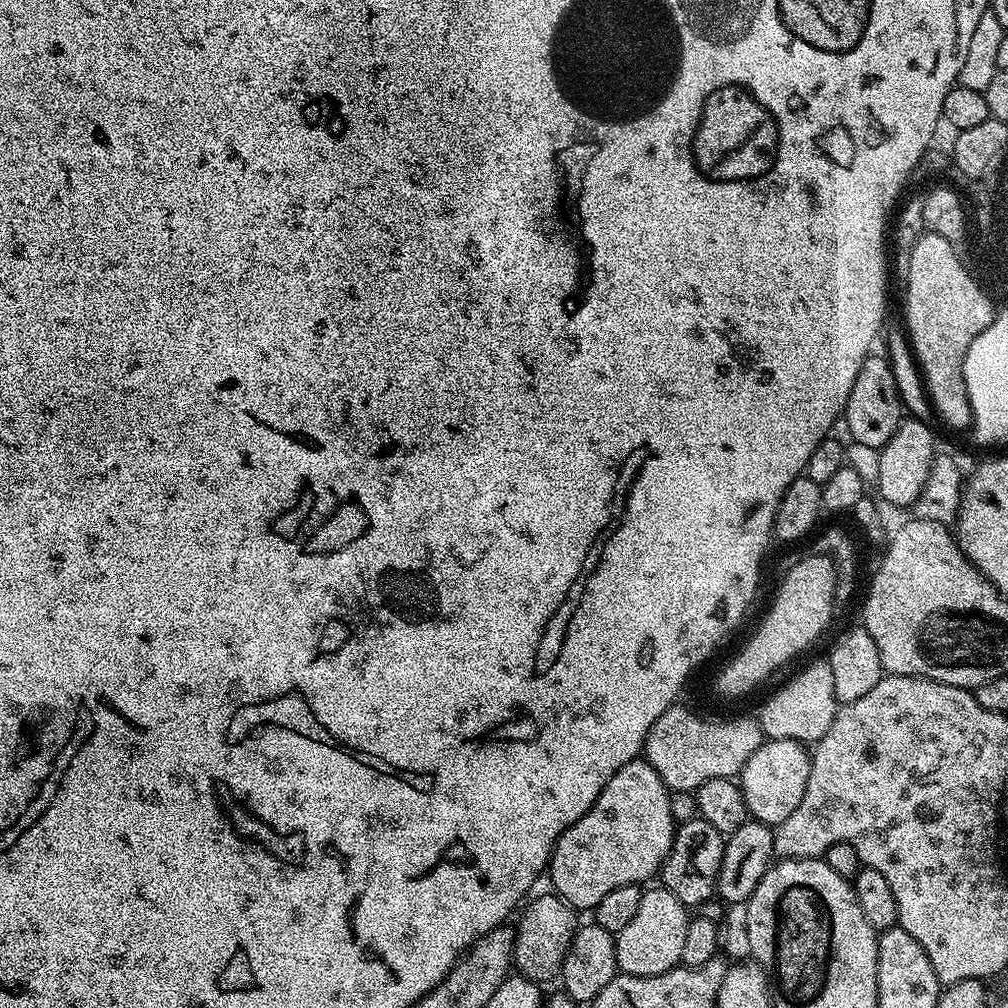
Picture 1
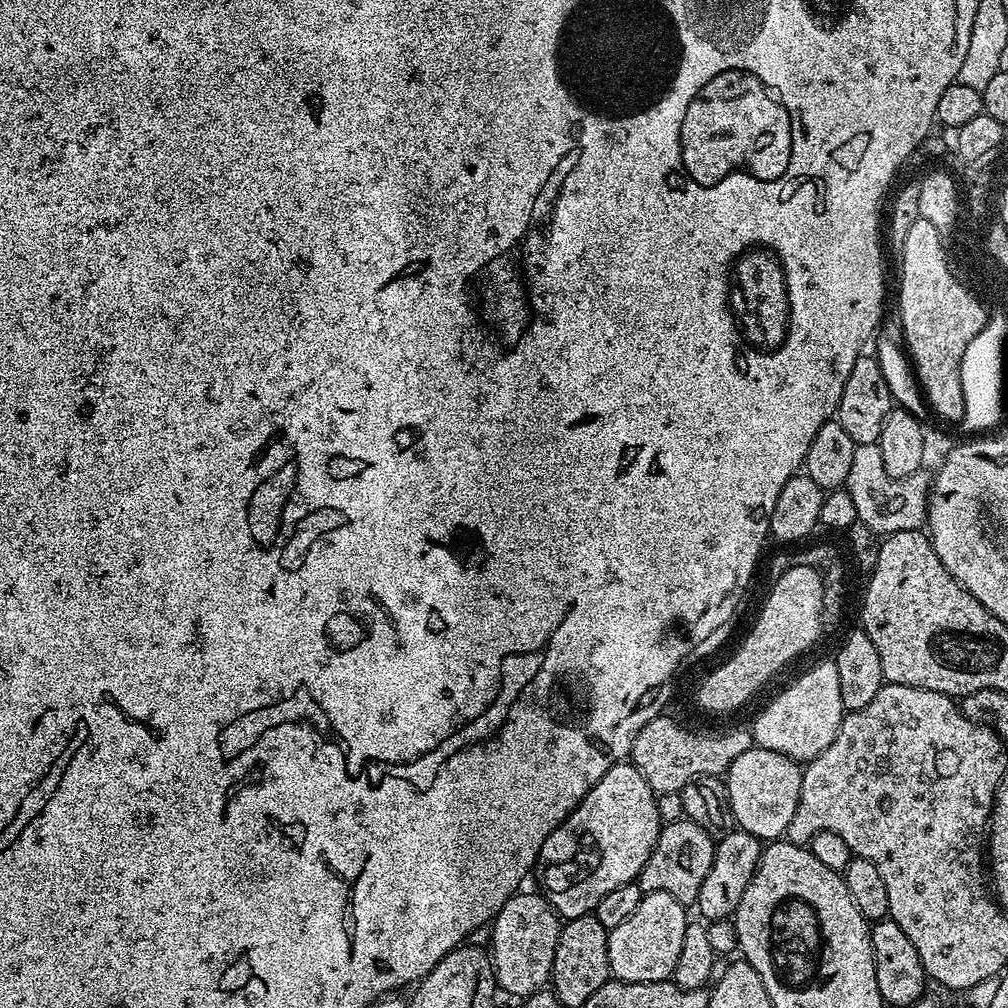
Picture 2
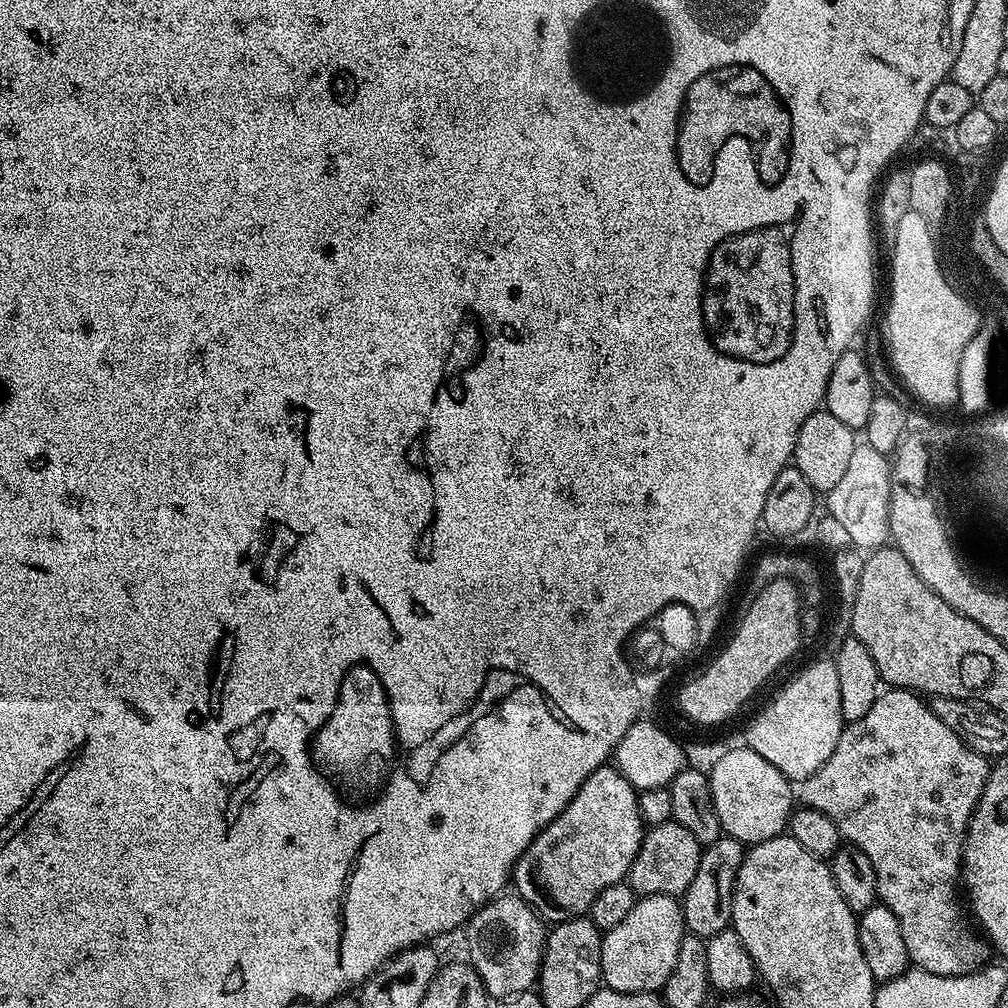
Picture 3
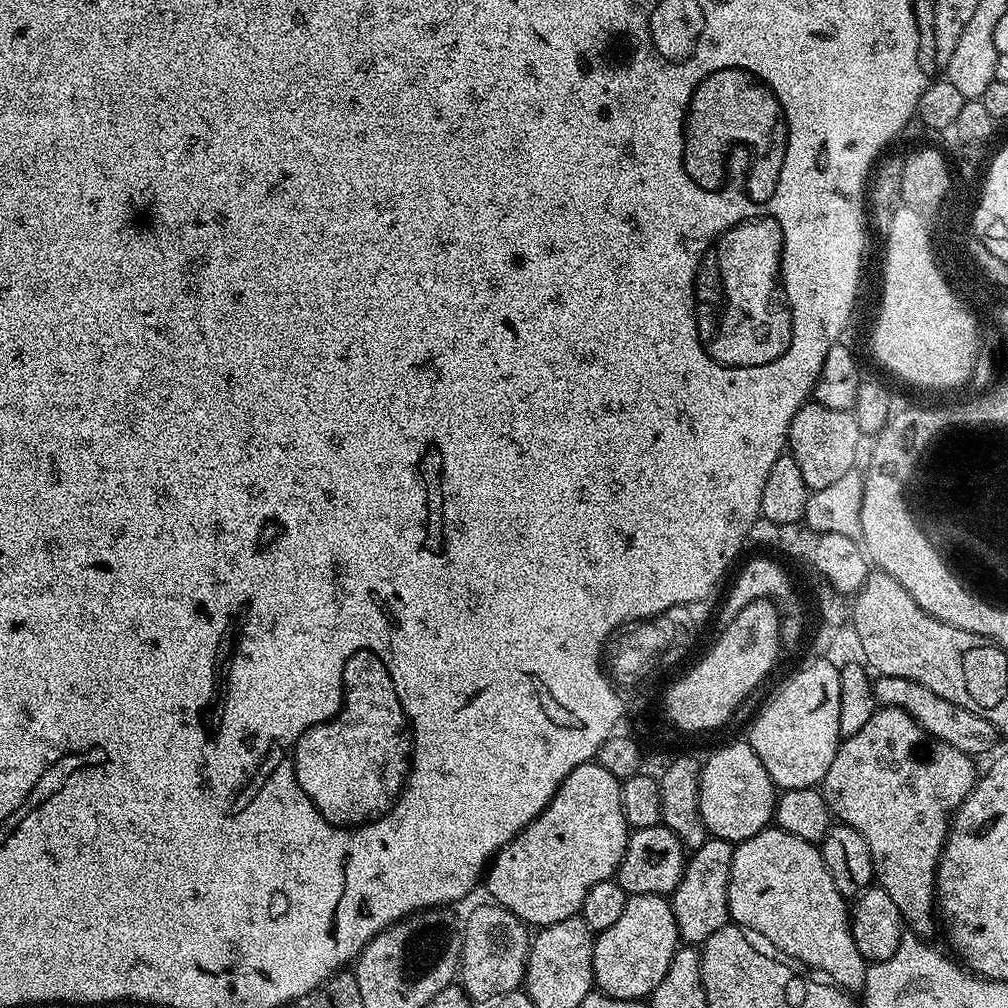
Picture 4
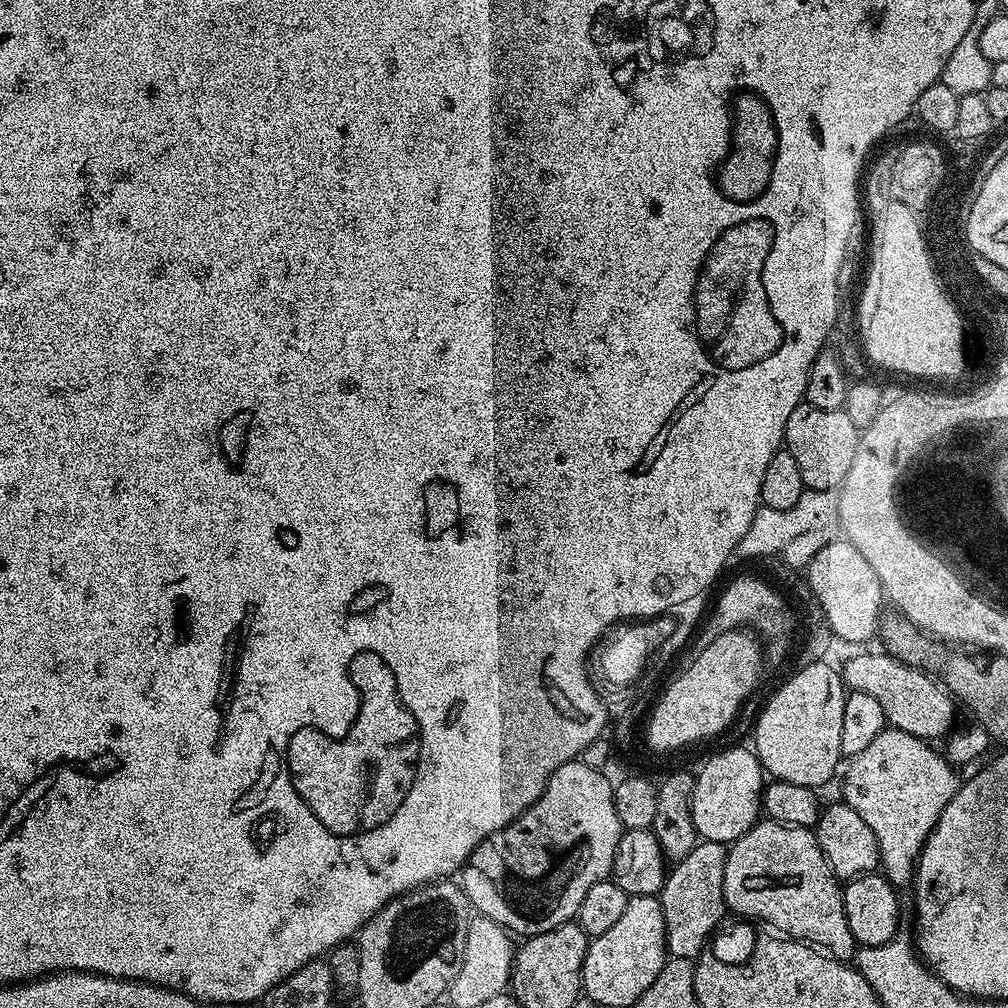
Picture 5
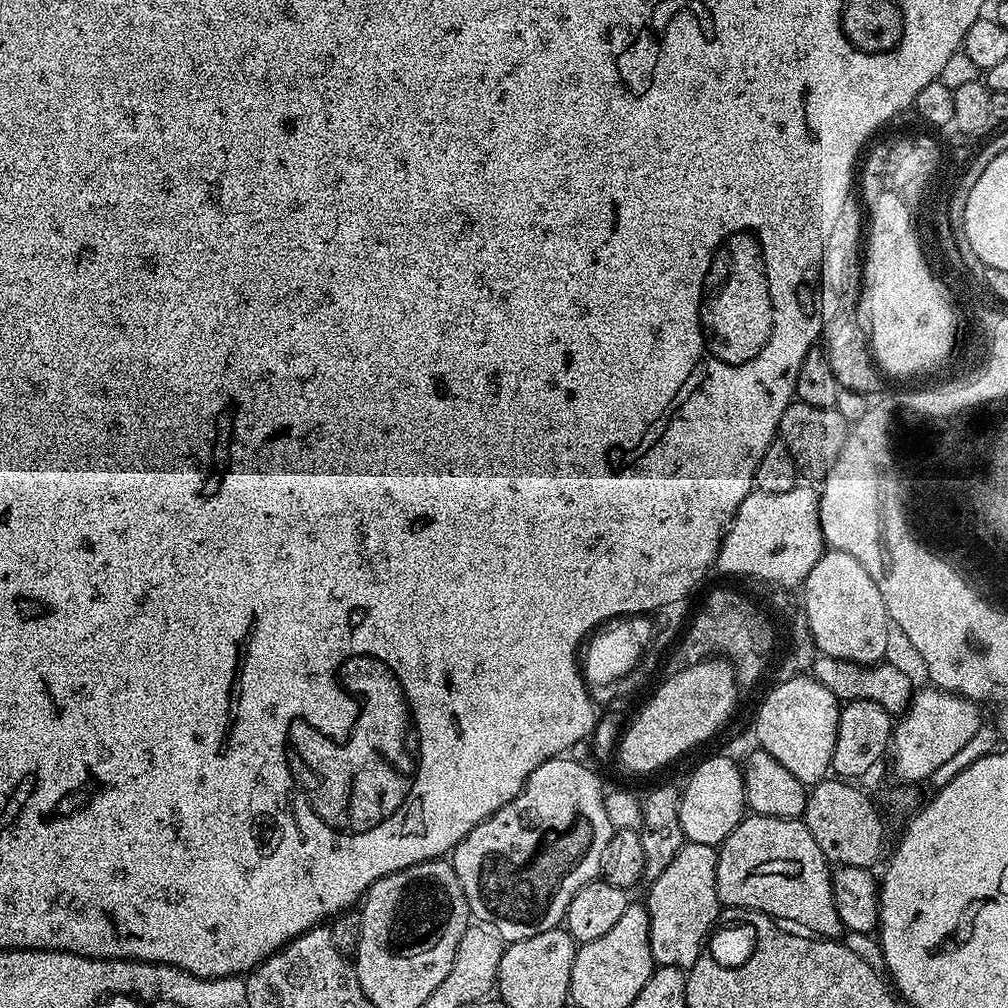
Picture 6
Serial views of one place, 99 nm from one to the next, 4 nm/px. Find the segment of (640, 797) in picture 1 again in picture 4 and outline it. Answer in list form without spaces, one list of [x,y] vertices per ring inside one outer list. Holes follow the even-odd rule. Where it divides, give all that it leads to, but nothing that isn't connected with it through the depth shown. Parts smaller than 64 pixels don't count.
[[[589,762],[570,770],[542,814],[538,814],[538,818],[530,821],[492,857],[486,869],[486,884],[488,880],[488,892],[492,895],[489,897],[510,910],[523,924],[537,929],[577,915],[590,886],[613,879],[624,857],[630,829],[622,814],[621,783],[621,777],[610,774],[610,770],[598,762]]]

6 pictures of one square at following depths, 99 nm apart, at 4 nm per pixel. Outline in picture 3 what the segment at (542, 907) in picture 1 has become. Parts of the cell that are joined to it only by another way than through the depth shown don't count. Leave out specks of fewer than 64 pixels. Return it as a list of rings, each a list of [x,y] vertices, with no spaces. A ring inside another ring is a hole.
[[[501,894],[489,900],[468,919],[466,931],[469,940],[467,959],[479,974],[489,997],[516,996],[529,991],[537,983],[546,924],[523,898],[515,894]]]

